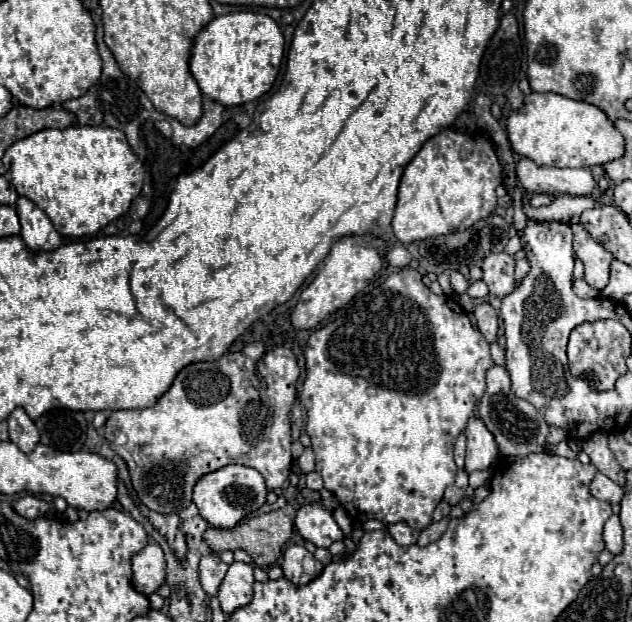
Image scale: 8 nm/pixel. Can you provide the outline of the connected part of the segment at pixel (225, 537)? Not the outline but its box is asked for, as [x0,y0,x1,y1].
[204,510,292,568]

